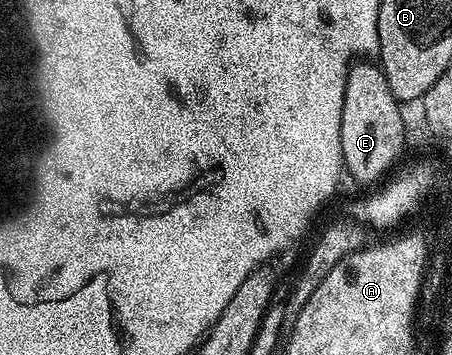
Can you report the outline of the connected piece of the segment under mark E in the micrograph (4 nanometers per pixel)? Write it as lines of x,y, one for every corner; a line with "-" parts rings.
361,59
349,66
343,91
343,119
339,123
344,172
348,176
350,173
355,180
362,181
365,185
372,181
380,182
405,149
405,117
401,114
402,106
391,91
380,64
373,62
372,65
371,62
369,59

